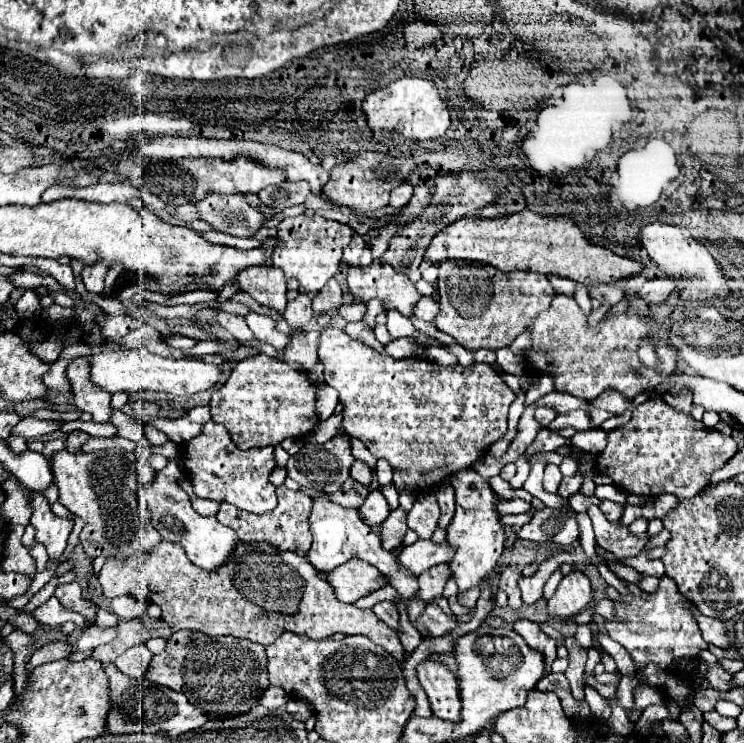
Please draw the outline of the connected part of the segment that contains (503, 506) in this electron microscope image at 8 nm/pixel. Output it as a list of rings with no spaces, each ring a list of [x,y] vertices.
[[[496,496],[496,510],[500,510],[500,514],[524,514],[524,512],[530,512],[532,506],[530,502],[524,502],[524,500],[502,500]]]

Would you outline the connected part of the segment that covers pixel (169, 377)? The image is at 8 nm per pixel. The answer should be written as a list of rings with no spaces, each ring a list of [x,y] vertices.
[[[104,342],[98,346],[98,352],[86,356],[90,360],[90,378],[94,384],[98,384],[102,390],[114,394],[114,392],[142,392],[142,390],[154,390],[154,392],[168,392],[168,394],[196,394],[214,388],[220,382],[222,368],[218,364],[206,364],[202,360],[190,360],[190,358],[164,358],[158,354],[152,354],[146,348],[126,350],[126,352],[112,352],[108,350],[112,346],[110,342]]]

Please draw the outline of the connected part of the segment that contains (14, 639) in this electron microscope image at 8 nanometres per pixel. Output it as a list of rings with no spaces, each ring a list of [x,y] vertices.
[[[14,630],[12,634],[8,634],[6,642],[10,644],[10,648],[14,652],[14,688],[16,688],[16,692],[22,694],[22,690],[26,688],[26,682],[28,682],[26,664],[30,662],[32,654],[36,650],[36,640],[34,640],[34,636],[30,636],[22,630]]]

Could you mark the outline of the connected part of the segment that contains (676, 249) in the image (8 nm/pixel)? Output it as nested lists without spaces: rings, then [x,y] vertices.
[[[652,222],[640,230],[638,240],[640,240],[640,246],[648,252],[648,256],[660,266],[660,270],[666,270],[666,274],[670,274],[670,276],[682,278],[682,282],[684,282],[682,284],[684,290],[680,292],[682,300],[696,300],[696,298],[710,300],[714,296],[718,296],[718,298],[728,296],[728,290],[726,290],[728,280],[722,276],[718,266],[714,266],[714,258],[706,250],[706,246],[690,236],[690,230]]]

